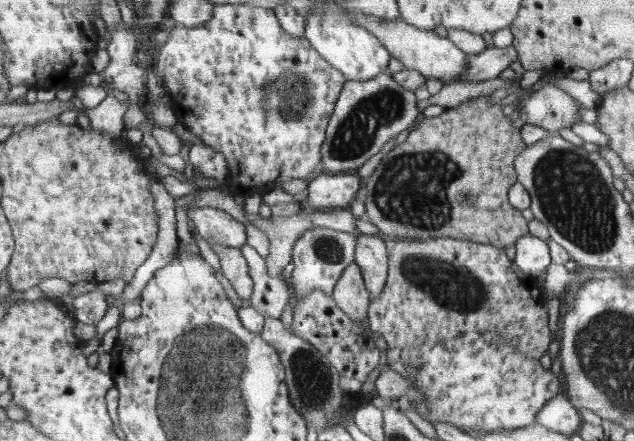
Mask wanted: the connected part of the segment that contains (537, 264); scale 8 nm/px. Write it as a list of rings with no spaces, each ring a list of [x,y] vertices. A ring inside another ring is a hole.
[[[528,234],[517,240],[517,257],[513,260],[520,272],[535,277],[547,272],[552,264],[548,241]]]

